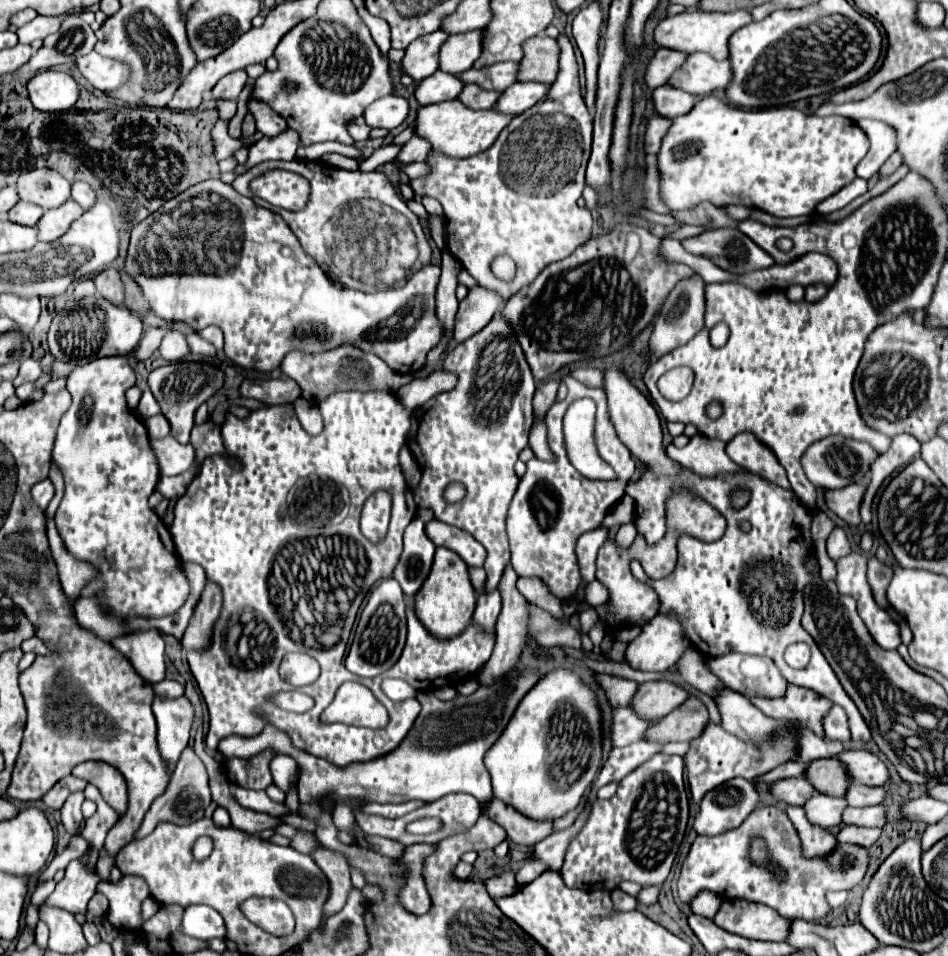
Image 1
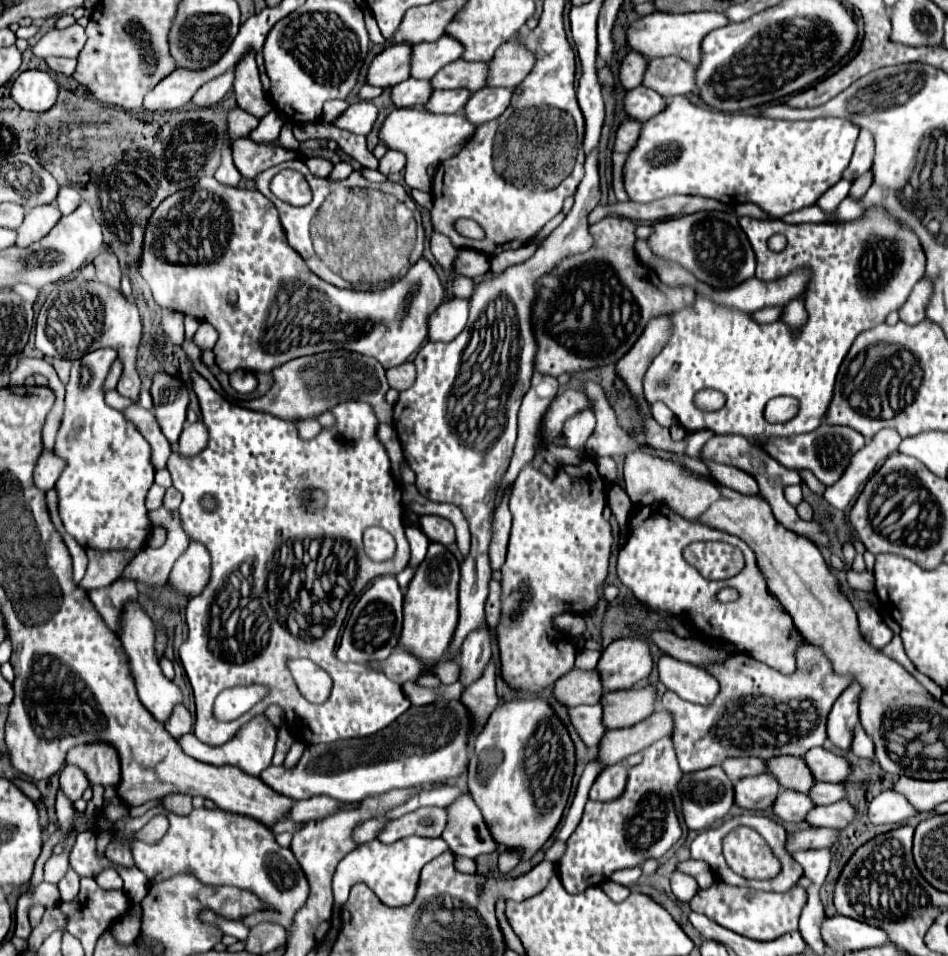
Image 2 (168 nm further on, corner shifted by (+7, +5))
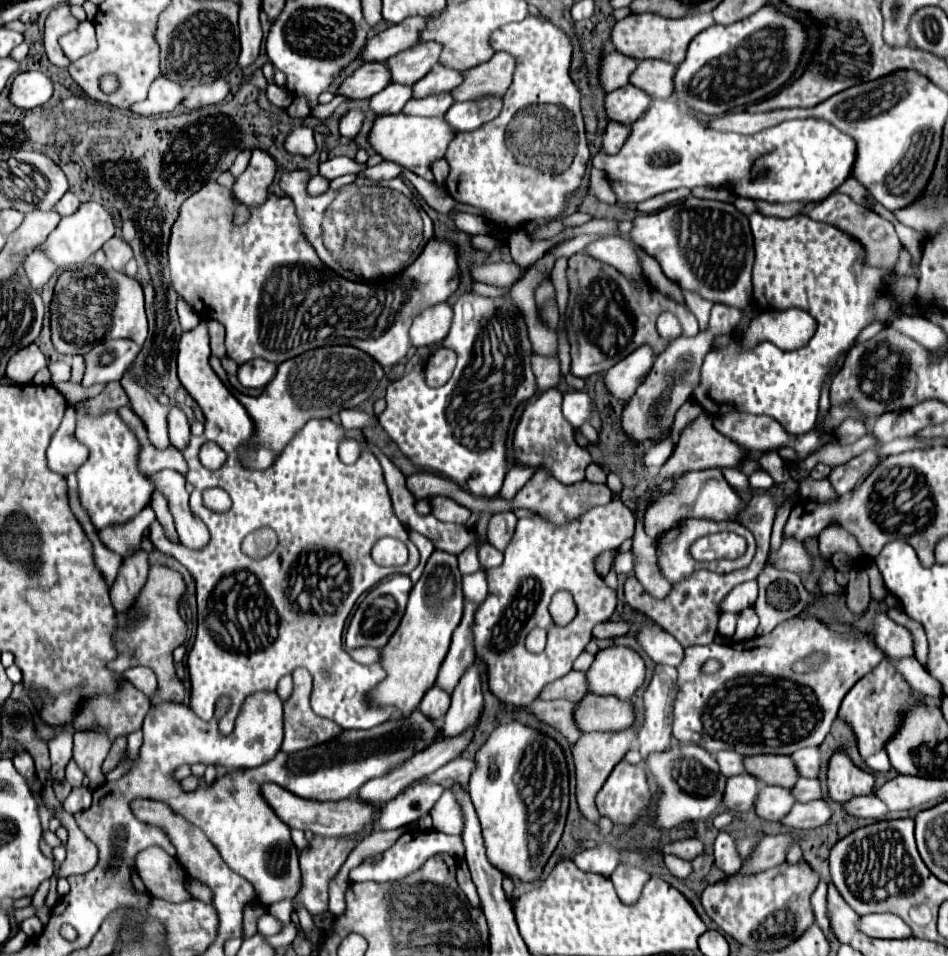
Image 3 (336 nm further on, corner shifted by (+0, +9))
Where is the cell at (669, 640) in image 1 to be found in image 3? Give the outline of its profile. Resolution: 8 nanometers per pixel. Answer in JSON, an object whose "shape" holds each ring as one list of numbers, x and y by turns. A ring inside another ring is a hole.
{"shape":[[607,647,595,653,587,669,589,693,629,699,645,681,645,663,629,647]]}

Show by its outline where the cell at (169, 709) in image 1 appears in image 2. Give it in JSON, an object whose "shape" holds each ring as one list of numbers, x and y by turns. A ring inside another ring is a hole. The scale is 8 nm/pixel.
{"shape":[[128,603,126,611,122,613,120,641,130,657,130,669,136,679,136,691,138,691,140,701,154,715,154,719,158,719,160,723,166,723,166,719,170,719,170,715,174,713,174,707,182,705,182,691,178,689,178,685,174,681,164,677,164,673,160,669,160,659,156,657,156,651,154,651,154,639,156,639,156,635,154,635,150,617,142,611,142,607,138,603]]}

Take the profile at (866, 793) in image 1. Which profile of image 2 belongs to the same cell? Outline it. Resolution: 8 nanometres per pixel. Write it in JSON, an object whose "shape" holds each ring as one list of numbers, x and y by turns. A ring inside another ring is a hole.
{"shape":[[816,783,816,787,812,787,808,795,814,799,814,803,826,805,826,803,846,799,846,787,840,785,840,783,838,785,834,785,834,783]]}

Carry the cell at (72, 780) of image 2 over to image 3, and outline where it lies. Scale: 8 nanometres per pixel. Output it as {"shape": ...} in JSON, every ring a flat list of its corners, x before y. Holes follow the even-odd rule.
{"shape":[[75,731,75,745,73,745,73,759,83,769,89,787,95,789,105,783,105,775,101,765,111,749,113,741,103,731]]}

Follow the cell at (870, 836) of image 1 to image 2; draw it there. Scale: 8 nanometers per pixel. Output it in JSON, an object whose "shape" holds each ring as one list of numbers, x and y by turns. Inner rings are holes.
{"shape":[[804,827,792,839,788,837,786,849,796,851,796,849,822,849,830,847,838,841,840,831,838,829,826,829,826,827]]}

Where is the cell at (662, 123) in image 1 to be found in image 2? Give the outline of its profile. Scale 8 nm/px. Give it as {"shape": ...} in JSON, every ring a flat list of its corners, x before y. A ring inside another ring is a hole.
{"shape":[[628,119,628,121,622,121,618,133,616,133,616,143,614,143,614,151,618,153,630,153,634,147,636,147,636,141,640,137,640,131,642,131,642,123,640,121,634,121,634,119]]}

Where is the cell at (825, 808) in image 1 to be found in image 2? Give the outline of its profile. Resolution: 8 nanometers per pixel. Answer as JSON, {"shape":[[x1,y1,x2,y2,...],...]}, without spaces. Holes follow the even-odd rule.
{"shape":[[784,789,774,801,774,813,786,823,802,823,806,821,806,815,814,809,814,805,816,803,810,799,810,795]]}

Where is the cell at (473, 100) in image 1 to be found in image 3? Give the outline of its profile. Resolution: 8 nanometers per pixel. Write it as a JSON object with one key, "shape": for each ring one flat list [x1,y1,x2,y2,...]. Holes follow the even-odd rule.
{"shape":[[449,93,429,95,425,99,409,99,403,111,405,115,421,115,421,117,443,117,447,109,453,105,453,97]]}

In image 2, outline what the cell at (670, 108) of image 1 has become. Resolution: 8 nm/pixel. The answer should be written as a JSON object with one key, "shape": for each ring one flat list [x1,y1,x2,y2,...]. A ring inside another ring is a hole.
{"shape":[[644,85,628,91,624,99,626,113,638,121,648,121,650,117,658,115,666,107,666,103,668,99,664,95,658,95,656,91]]}

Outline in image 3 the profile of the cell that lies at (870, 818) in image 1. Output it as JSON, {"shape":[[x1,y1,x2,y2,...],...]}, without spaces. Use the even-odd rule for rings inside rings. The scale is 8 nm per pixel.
{"shape":[[817,799,809,803,795,803,793,811,789,811,789,815,785,815,781,823,791,829,807,831,807,829,821,827,823,823,829,821,829,817,831,817,829,805,823,799]]}

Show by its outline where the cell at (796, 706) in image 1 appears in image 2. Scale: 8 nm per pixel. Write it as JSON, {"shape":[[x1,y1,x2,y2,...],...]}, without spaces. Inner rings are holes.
{"shape":[[804,645,796,653,798,671,794,675,782,675,780,671,772,671,766,663,756,661,754,657,746,653,732,653,732,657,724,665,714,665,708,669,710,675,714,675,720,683,720,693,716,701,708,707,688,703,674,695,672,691,666,691,662,697,662,707,672,713,674,717,674,749,678,755,678,763,682,773,694,773,702,771,714,765,720,765,728,757,760,757,760,759,772,759,778,755,806,755,812,747,820,747,826,741,826,717,838,699,838,695,850,685,848,677,840,677,830,667,830,661,818,651,818,647],[736,733,748,733,750,747,738,747,734,745]]}

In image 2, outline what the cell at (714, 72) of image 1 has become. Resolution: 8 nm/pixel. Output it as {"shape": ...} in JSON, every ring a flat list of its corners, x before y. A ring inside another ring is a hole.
{"shape":[[676,55,650,59,650,67,642,85,658,91,664,97,674,95,688,95,696,89,696,65,684,63]]}

